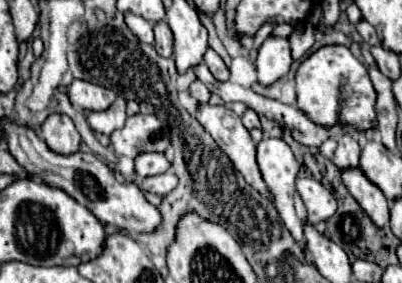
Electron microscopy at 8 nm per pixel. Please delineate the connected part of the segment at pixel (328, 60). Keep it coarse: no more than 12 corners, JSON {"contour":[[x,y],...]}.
{"contour":[[325,45],[295,75],[311,121],[375,125],[375,89],[345,45]]}

